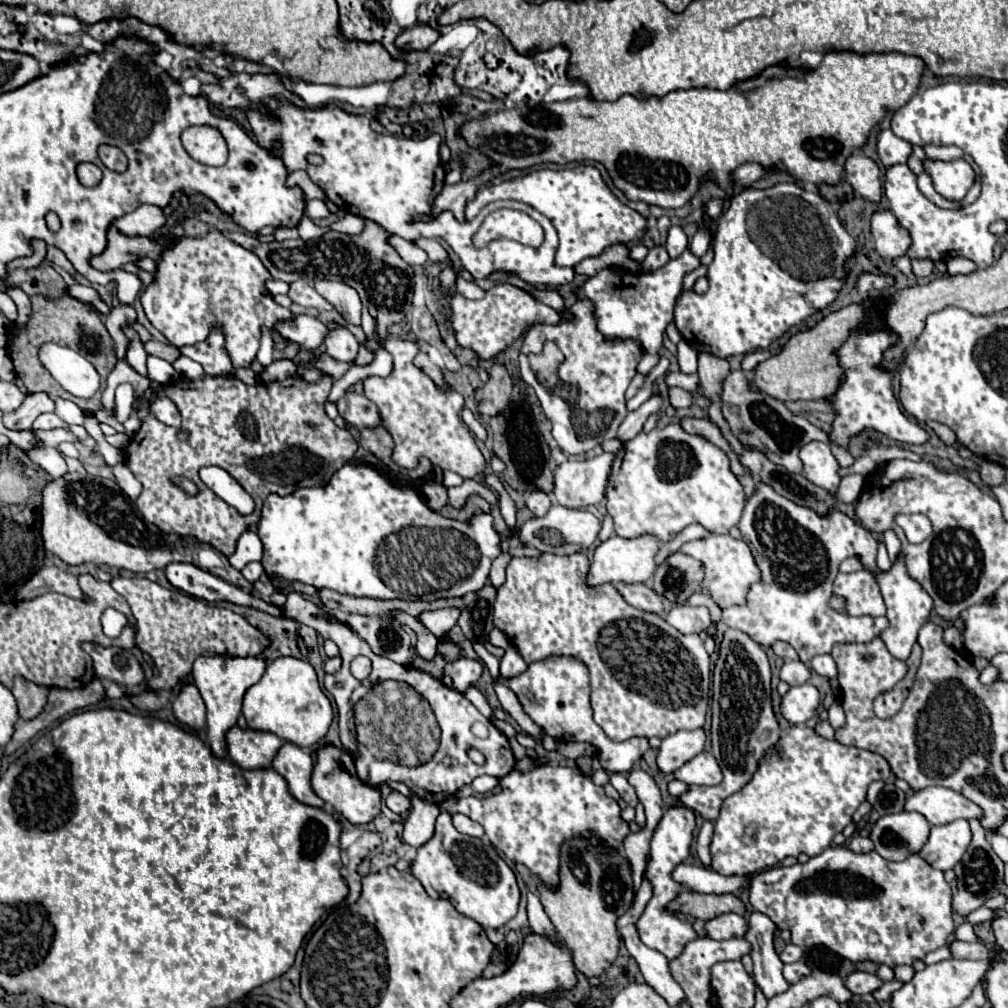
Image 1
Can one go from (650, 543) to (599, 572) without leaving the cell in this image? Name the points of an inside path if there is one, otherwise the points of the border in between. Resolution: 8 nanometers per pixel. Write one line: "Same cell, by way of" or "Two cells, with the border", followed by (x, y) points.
Same cell, by way of (626, 563)

